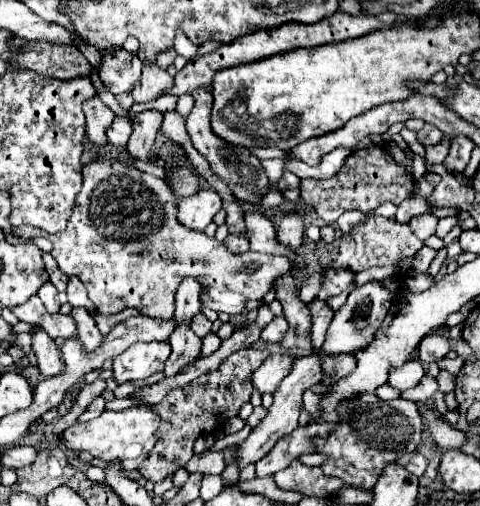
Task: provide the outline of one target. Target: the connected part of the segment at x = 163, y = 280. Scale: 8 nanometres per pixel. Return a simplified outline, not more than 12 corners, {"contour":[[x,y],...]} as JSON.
{"contour":[[83,165],[53,259],[103,315],[239,315],[289,259],[187,229],[163,179]]}

